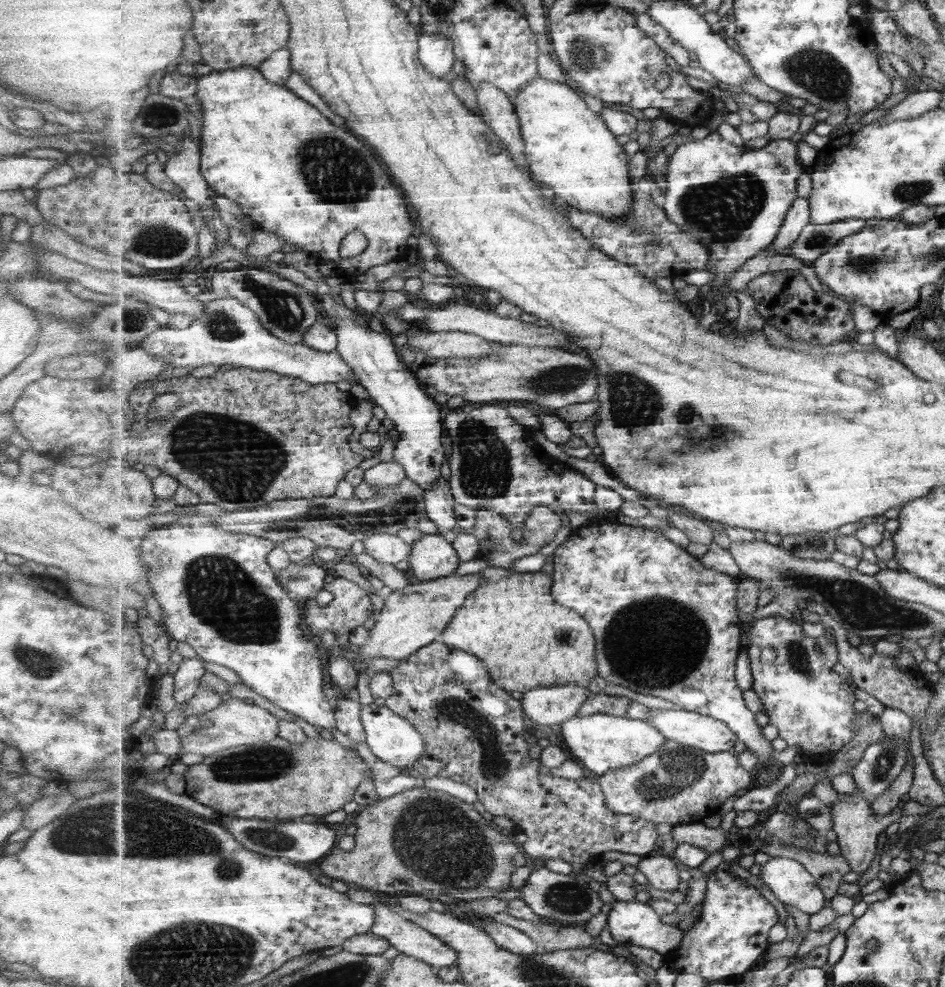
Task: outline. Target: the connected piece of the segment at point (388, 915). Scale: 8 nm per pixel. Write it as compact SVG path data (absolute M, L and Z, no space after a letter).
M376 899L373 902L373 907L377 911L376 926L373 932L377 936L385 938L397 951L407 954L409 957L416 957L431 964L435 970L441 970L444 967L451 967L457 965L459 961L459 954L451 947L443 943L437 936L431 934L417 924L411 923L411 920L403 918L401 914L393 912L387 904L381 902L381 899Z

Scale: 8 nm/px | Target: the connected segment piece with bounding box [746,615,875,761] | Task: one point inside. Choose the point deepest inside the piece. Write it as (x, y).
(804, 698)

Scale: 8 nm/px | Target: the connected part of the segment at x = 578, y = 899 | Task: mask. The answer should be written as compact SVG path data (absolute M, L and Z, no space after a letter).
M547 867L532 870L528 880L521 887L519 899L523 900L541 919L567 925L586 924L603 908L599 891L591 890L589 882L585 882L577 875L553 872Z

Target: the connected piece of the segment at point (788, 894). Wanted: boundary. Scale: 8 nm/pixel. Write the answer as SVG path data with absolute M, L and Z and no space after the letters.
M771 857L759 876L785 905L794 906L809 916L825 908L825 893L817 879L798 860Z

